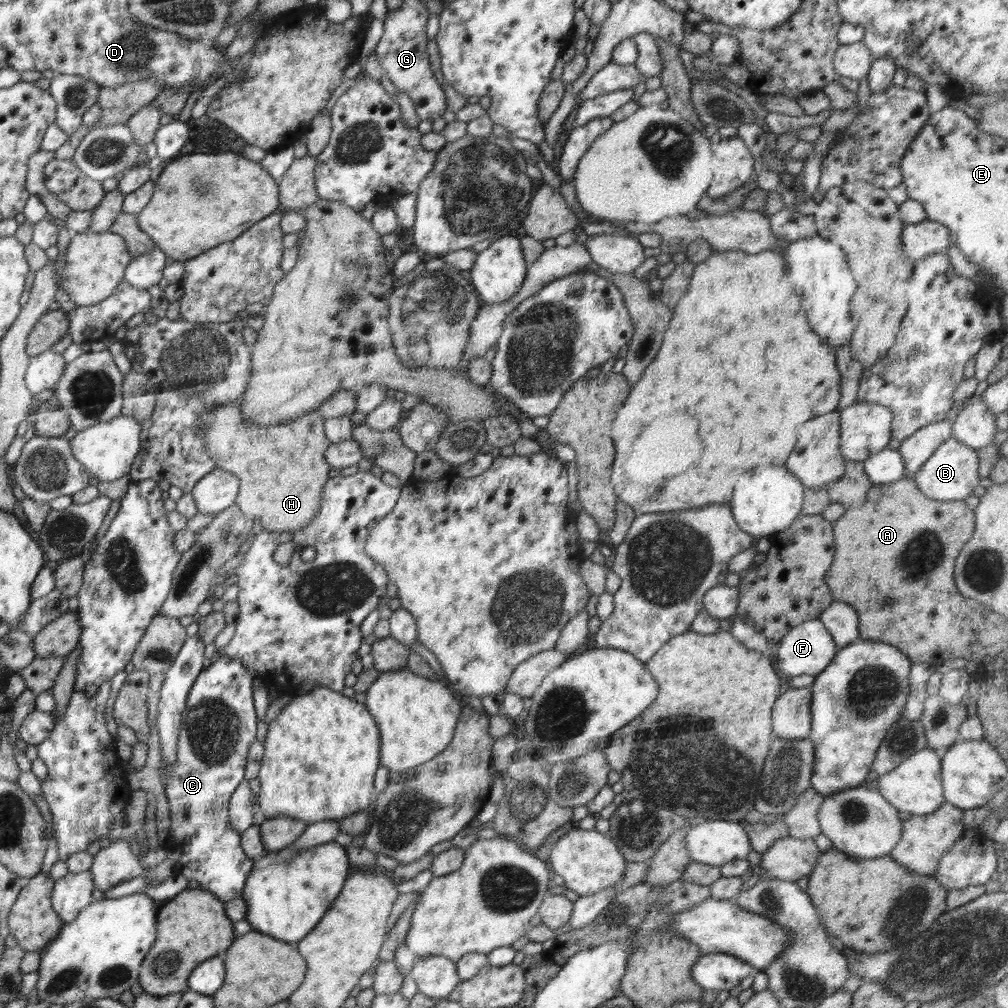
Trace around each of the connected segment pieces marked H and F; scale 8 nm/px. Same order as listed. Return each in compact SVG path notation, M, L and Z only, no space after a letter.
M238 400L230 404L216 404L204 416L200 416L200 433L206 441L208 456L214 461L216 468L238 477L239 491L235 503L246 516L256 519L265 531L282 534L304 528L316 516L324 485L329 480L332 469L324 461L324 451L331 445L324 431L326 419L314 411L280 426L256 428L254 424L244 422L242 410L236 404Z
M818 618L805 620L802 624L791 628L779 642L778 652L773 654L778 660L778 668L790 677L805 675L816 676L832 662L838 648L824 623Z

